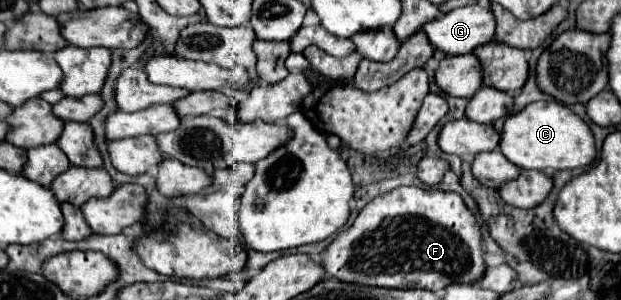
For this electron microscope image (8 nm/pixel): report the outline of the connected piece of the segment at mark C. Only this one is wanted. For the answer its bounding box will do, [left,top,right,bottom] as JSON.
[501,101,597,169]

